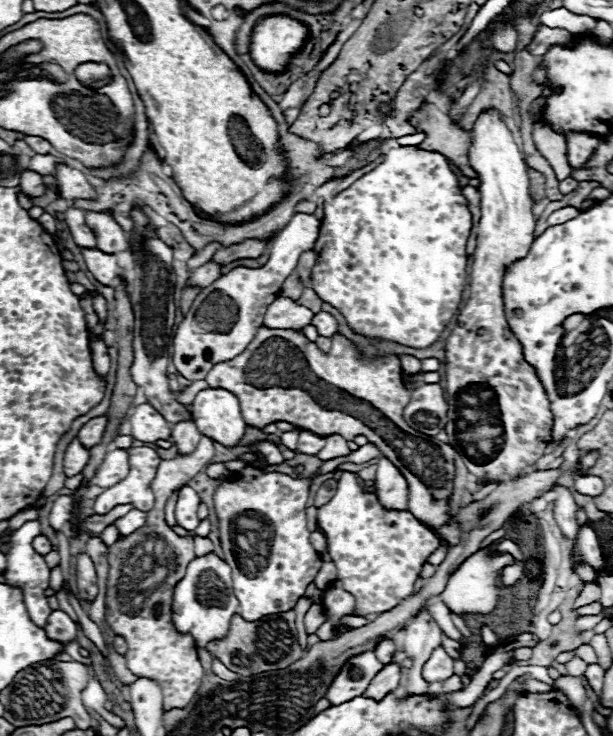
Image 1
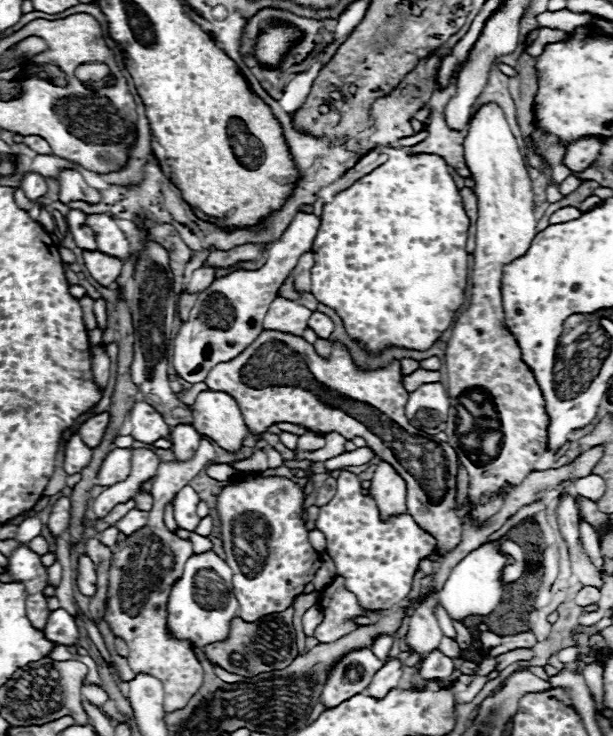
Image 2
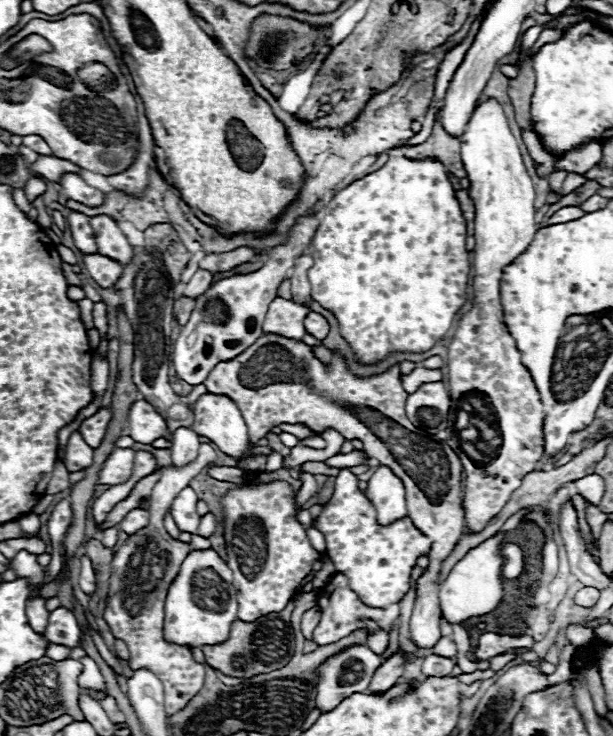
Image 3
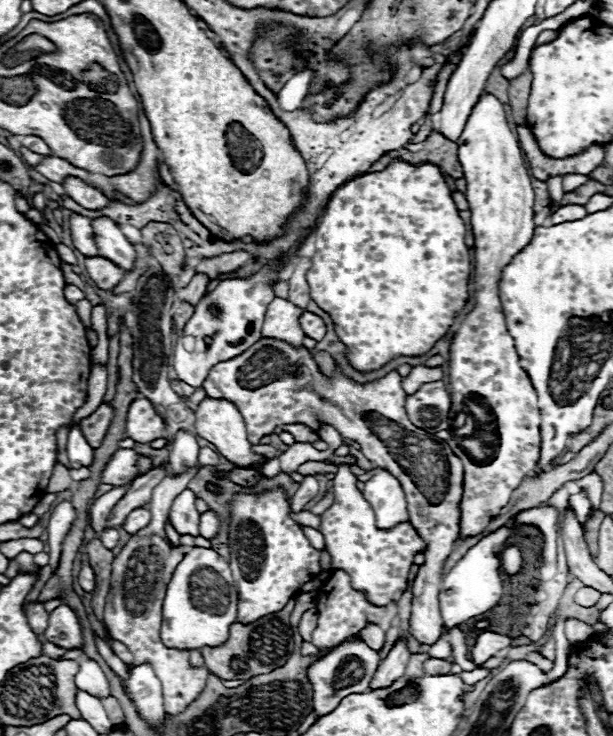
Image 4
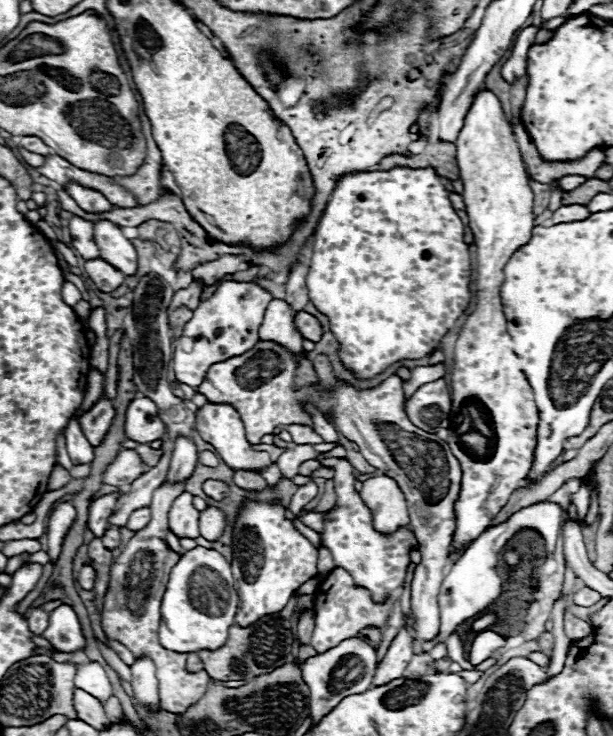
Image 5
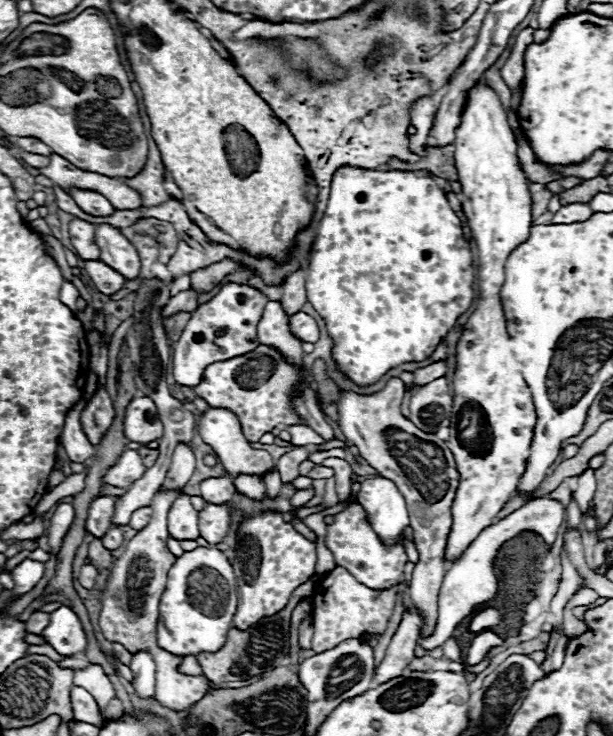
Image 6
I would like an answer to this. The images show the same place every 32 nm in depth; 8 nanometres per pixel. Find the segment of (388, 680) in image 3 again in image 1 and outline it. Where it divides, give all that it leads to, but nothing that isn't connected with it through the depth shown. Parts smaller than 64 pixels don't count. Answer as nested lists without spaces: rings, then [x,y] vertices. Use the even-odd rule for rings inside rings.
[[[390,662],[382,668],[382,672],[378,672],[378,676],[374,676],[374,680],[370,682],[370,686],[366,688],[364,694],[374,700],[382,700],[386,694],[390,694],[398,686],[400,676],[402,676],[402,668],[394,662]]]

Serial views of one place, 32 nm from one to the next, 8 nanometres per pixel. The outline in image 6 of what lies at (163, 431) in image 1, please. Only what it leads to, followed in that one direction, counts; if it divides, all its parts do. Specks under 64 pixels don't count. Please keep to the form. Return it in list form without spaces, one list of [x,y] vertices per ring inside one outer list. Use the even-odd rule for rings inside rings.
[[[148,396],[134,398],[126,408],[124,418],[124,436],[130,442],[148,444],[152,440],[162,438],[162,420],[158,416],[158,410],[154,402]]]

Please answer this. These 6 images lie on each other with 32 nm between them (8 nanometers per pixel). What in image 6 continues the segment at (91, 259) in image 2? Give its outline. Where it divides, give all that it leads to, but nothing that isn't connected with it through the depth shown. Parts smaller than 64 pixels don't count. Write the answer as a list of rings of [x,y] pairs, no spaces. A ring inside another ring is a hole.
[[[86,260],[86,272],[90,276],[90,280],[94,282],[94,286],[102,292],[102,294],[116,294],[122,286],[124,286],[124,276],[114,272],[110,266],[106,266],[104,262],[98,260]]]

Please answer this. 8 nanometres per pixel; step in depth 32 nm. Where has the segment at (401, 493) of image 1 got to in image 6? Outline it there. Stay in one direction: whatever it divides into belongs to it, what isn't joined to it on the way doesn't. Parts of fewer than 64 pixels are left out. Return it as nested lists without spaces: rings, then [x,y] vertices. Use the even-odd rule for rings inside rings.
[[[382,476],[364,480],[358,504],[362,504],[370,528],[382,536],[382,542],[386,546],[396,544],[400,532],[408,526],[408,510],[394,482]]]

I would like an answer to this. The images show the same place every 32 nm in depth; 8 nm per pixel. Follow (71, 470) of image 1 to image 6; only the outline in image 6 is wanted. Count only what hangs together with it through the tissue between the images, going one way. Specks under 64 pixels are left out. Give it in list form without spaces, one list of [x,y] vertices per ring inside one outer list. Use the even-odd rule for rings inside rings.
[[[84,396],[66,414],[64,430],[60,436],[60,442],[62,442],[68,458],[74,462],[84,462],[86,458],[94,456],[94,446],[88,442],[88,438],[80,426],[80,410],[82,408],[84,408]]]

